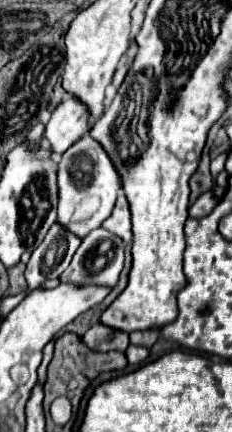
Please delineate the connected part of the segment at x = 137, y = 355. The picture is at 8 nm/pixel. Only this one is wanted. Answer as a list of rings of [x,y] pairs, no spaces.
[[[129,345],[125,351],[129,365],[135,365],[143,362],[150,354],[150,349],[141,346]]]

